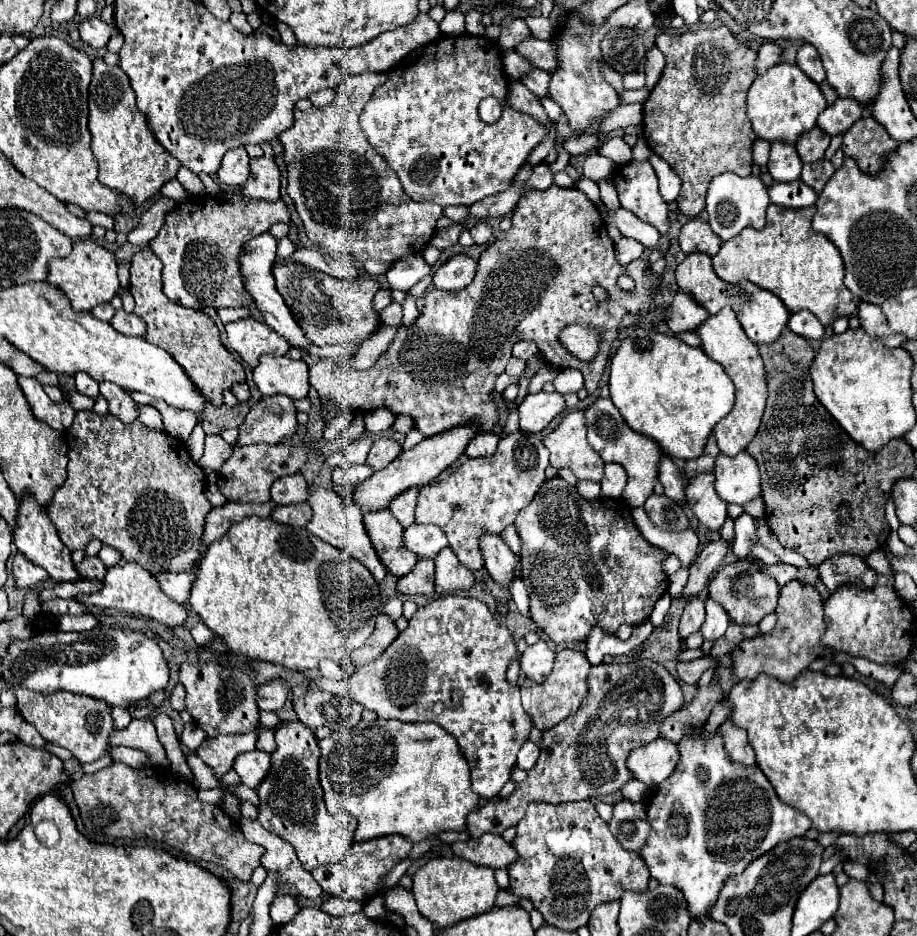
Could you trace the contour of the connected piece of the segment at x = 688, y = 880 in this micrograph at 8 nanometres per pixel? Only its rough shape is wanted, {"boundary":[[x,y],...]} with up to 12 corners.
{"boundary":[[700,730],[652,792],[640,856],[694,920],[812,828]]}

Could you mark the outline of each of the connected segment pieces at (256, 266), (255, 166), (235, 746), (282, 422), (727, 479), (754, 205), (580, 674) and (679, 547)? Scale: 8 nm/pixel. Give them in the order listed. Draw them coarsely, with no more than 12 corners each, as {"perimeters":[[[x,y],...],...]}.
{"perimeters":[[[266,232],[244,244],[246,290],[266,324],[290,346],[310,340],[276,292],[278,238]],[[274,158],[250,160],[240,194],[254,200],[280,198]],[[254,732],[206,738],[196,756],[222,778],[238,754],[256,748]],[[290,396],[250,406],[238,446],[278,444],[298,430]],[[748,452],[714,464],[724,502],[746,504],[760,494],[760,472]],[[714,176],[708,224],[722,240],[764,228],[768,190],[756,176]],[[556,652],[548,680],[524,678],[522,704],[550,730],[582,706],[592,664]],[[642,508],[632,510],[650,544],[674,554],[682,568],[698,558],[698,536],[658,530]]]}

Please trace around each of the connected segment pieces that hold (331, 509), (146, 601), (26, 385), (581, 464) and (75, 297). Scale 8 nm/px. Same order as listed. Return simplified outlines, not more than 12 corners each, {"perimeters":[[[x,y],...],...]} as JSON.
{"perimeters":[[[336,492],[308,496],[308,530],[348,552],[376,582],[388,570],[364,530],[362,510]],[[140,564],[108,568],[104,588],[78,602],[140,614],[166,626],[186,620]],[[18,376],[38,420],[54,430],[70,428],[76,414],[52,404],[36,378]],[[582,410],[544,438],[554,468],[600,482],[604,460],[590,448]],[[92,240],[50,260],[46,282],[88,312],[120,290],[114,252]]]}

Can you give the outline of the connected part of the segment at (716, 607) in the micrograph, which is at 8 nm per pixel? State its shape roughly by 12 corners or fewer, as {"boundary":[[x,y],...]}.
{"boundary":[[706,600],[704,640],[718,640],[730,618],[718,602]]}

